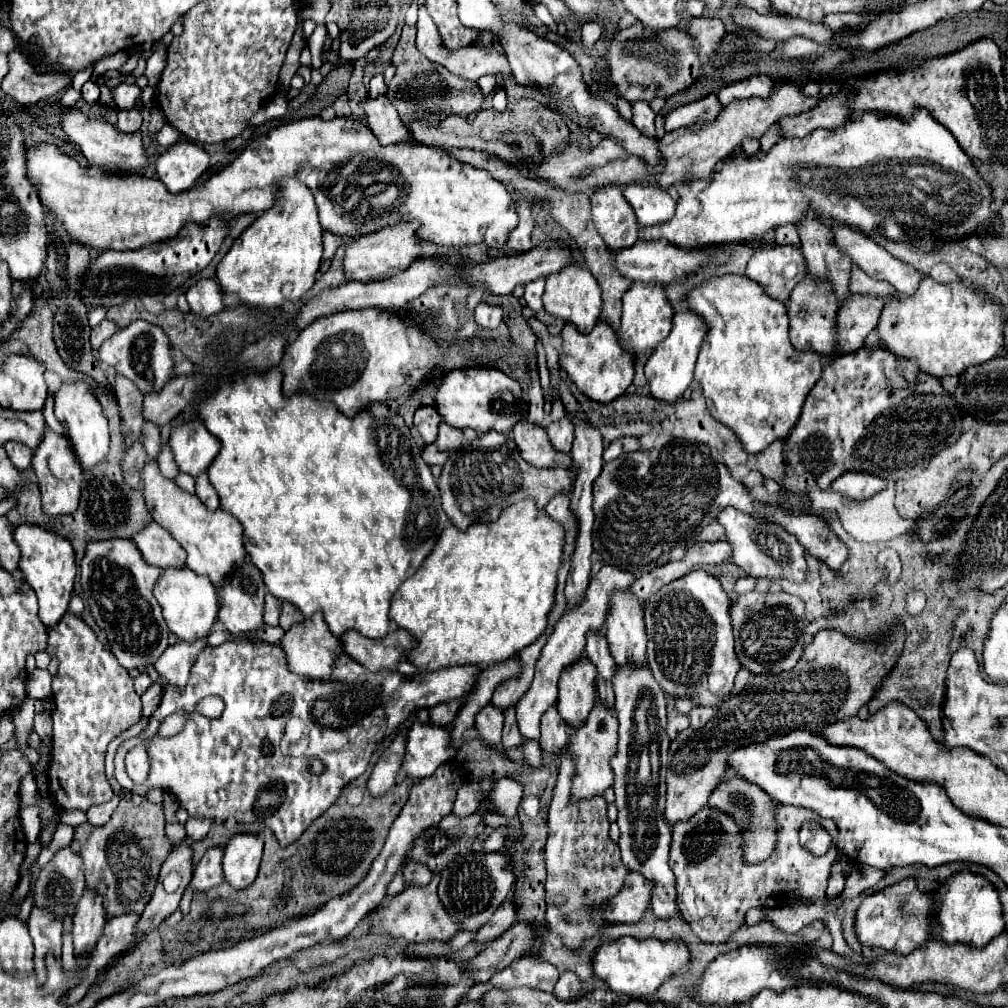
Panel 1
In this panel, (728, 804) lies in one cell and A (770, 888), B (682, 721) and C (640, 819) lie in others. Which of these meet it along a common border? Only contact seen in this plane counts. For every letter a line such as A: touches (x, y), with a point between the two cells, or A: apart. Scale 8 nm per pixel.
A: touches (741, 837)
B: apart
C: apart

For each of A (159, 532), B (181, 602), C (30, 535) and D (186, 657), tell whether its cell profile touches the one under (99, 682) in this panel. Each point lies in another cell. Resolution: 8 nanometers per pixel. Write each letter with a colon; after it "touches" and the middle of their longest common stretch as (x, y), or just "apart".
A: apart
B: apart
C: touches (59, 620)
D: apart

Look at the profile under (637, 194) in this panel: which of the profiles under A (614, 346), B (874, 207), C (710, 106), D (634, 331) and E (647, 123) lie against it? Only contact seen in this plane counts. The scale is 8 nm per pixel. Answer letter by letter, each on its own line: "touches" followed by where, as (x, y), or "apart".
A: apart
B: touches (666, 220)
C: apart
D: apart
E: apart

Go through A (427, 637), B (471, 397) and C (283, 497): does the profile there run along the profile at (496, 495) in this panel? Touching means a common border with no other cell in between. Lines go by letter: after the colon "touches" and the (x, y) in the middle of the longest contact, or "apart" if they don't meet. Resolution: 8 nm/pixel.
A: touches (498, 516)
B: touches (496, 431)
C: touches (441, 503)

